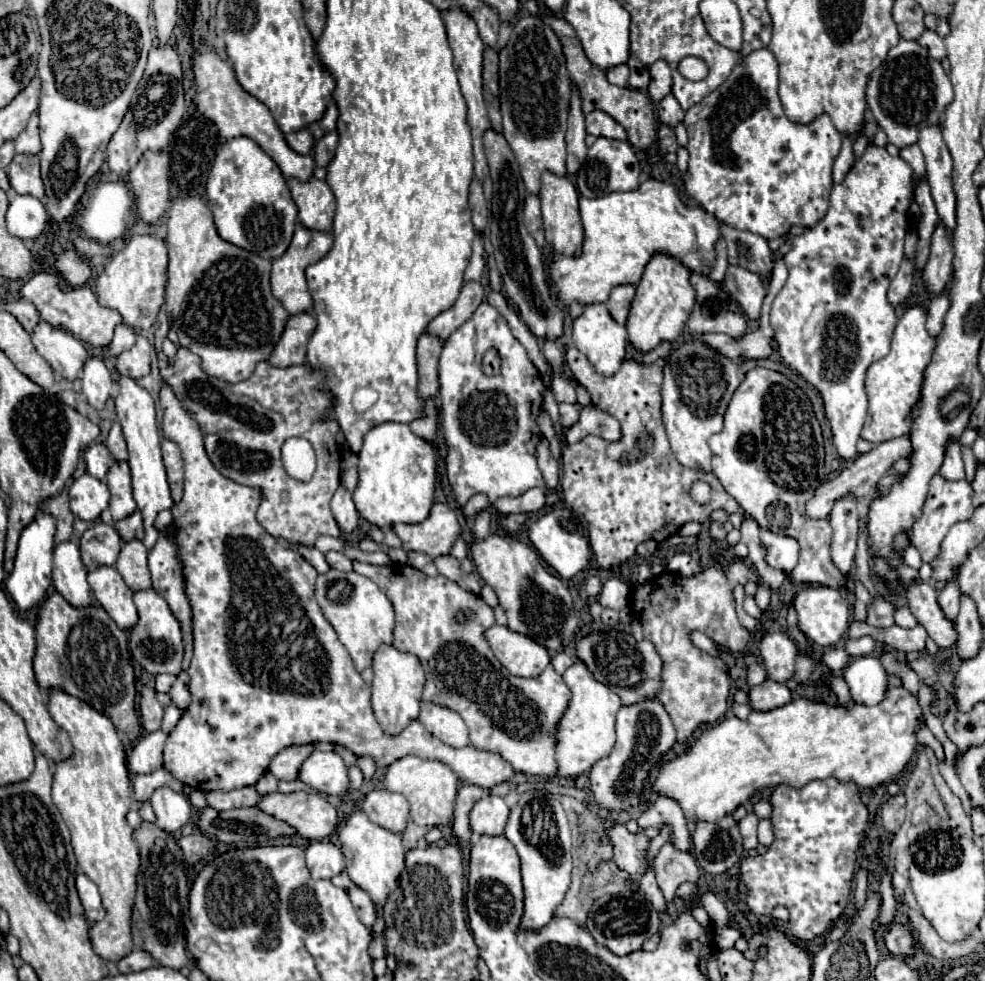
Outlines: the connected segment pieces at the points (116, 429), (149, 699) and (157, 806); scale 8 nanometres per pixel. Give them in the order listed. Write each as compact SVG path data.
M115 421L109 429L109 435L105 439L105 445L107 449L111 449L113 457L115 459L127 459L127 445L125 445L125 437L123 437L123 431L121 431L121 425Z
M149 687L141 689L141 701L139 701L139 713L141 713L141 727L145 733L161 729L163 719L163 707L155 697L155 691Z
M157 789L151 795L151 805L155 811L155 825L169 835L177 833L191 819L191 803L183 793Z

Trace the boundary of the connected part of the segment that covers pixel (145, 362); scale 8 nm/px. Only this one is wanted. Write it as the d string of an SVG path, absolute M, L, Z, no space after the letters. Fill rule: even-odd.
M139 335L137 343L133 345L133 349L123 351L117 357L115 367L117 367L119 375L127 375L127 377L133 377L133 379L139 379L139 377L149 375L151 351L153 351L153 345L145 337Z

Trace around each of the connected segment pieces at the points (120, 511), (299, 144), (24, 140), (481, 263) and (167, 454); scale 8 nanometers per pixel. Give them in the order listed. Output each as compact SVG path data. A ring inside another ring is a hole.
M115 461L107 473L107 485L111 491L109 511L113 519L127 517L127 513L133 513L137 509L135 499L131 495L131 471L127 461Z
M299 129L299 131L287 133L287 135L285 135L285 141L287 141L287 145L289 145L295 153L301 153L301 155L311 153L313 137L311 137L311 133L307 133L307 129Z
M31 115L29 125L25 131L15 139L15 151L17 153L39 153L39 127L37 127L37 115Z
M481 233L475 237L475 241L473 241L473 255L471 255L471 261L469 261L469 267L467 267L467 271L465 271L465 281L469 281L469 279L479 279L481 277L481 273L483 273L483 267L485 267L485 259L483 259L483 255L485 255L485 249L483 249L483 237L481 237Z
M163 439L163 461L167 467L171 497L175 503L179 503L183 497L183 459L181 449L171 439Z

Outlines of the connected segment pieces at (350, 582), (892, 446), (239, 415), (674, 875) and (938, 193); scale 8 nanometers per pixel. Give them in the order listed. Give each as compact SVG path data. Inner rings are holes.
M331 569L317 577L317 601L325 619L333 625L339 641L347 647L357 671L371 667L373 653L379 645L393 641L393 609L383 591L367 577L349 571Z
M903 435L903 437L891 439L891 441L885 441L877 447L873 447L869 453L859 455L853 463L849 463L843 471L839 471L833 479L823 483L815 491L815 497L807 503L807 515L815 517L815 519L827 519L833 505L835 505L835 501L843 495L851 495L853 499L869 499L875 491L877 481L887 473L887 469L893 465L893 461L899 459L899 457L907 457L907 453L911 453L911 443L909 443L909 435Z
M179 347L173 365L161 369L187 413L201 425L205 435L205 451L225 477L235 483L261 491L257 521L273 537L285 537L291 543L313 545L319 535L339 537L339 527L329 511L329 501L339 487L341 453L335 443L339 425L321 421L333 403L333 397L323 391L323 375L307 365L275 367L269 361L257 363L263 375L253 373L241 383L225 383L209 377L201 369L201 359L185 347ZM289 437L311 441L317 455L317 471L309 483L291 479L281 465L281 447Z
M671 841L659 849L653 867L655 867L657 883L667 903L675 899L675 889L683 881L697 881L701 875L695 857L689 851L677 849Z
M933 123L919 133L919 147L927 163L927 181L931 185L931 195L935 197L935 207L939 209L939 219L953 229L955 227L955 193L951 183L951 153L943 141L941 123Z

